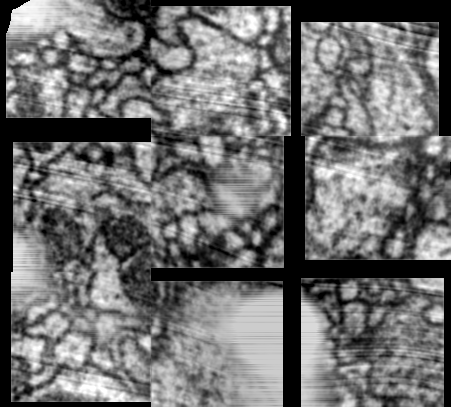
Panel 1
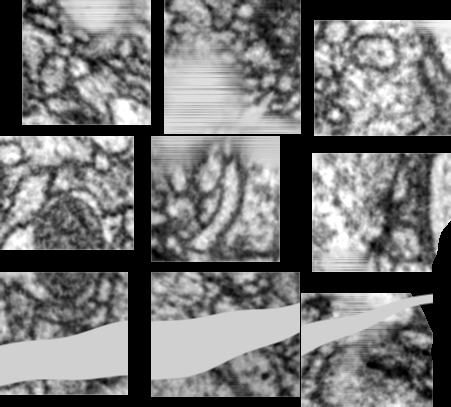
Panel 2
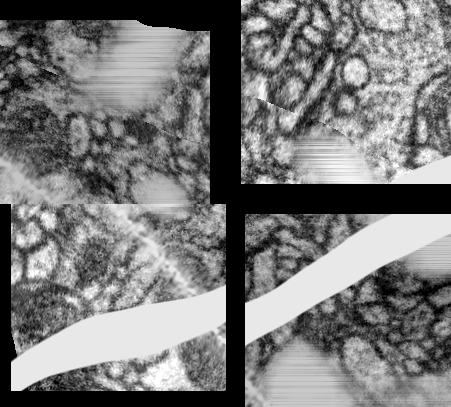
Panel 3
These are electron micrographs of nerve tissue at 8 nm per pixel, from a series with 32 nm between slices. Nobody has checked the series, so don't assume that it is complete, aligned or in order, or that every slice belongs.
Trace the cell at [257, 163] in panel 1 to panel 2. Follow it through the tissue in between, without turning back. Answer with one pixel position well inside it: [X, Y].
[209, 172]

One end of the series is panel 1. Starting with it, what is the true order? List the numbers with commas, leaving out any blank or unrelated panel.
1, 2, 3

